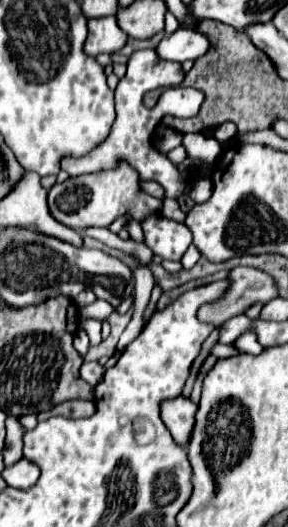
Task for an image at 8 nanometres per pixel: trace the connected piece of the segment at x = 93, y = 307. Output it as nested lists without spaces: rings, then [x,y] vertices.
[[[95,300],[93,304],[85,306],[85,320],[87,318],[97,318],[97,320],[103,320],[111,314],[111,304],[105,302],[105,300]]]

